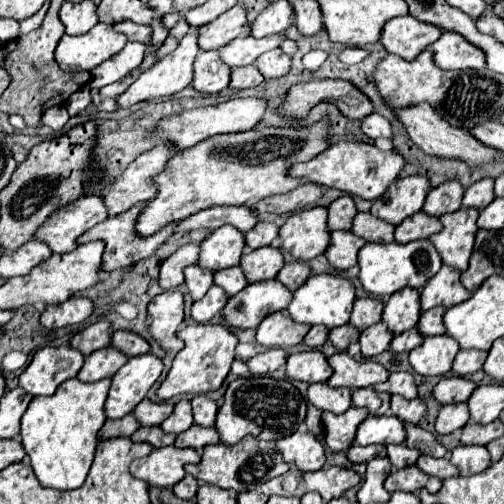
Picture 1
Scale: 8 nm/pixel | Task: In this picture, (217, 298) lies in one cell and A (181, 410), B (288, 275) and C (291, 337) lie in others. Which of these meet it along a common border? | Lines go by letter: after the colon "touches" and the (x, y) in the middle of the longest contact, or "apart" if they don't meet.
A: apart
B: apart
C: apart

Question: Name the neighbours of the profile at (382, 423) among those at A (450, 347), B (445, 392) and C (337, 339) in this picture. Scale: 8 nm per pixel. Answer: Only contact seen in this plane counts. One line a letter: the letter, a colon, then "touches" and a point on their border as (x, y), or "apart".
A: apart
B: apart
C: apart

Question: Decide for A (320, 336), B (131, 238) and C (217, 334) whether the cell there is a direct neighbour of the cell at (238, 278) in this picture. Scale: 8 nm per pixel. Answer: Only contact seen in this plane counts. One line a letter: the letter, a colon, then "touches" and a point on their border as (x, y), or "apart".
A: apart
B: apart
C: apart

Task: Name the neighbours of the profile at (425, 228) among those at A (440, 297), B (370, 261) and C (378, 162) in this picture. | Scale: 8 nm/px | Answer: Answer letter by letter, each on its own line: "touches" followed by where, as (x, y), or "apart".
A: apart
B: touches (410, 241)
C: apart

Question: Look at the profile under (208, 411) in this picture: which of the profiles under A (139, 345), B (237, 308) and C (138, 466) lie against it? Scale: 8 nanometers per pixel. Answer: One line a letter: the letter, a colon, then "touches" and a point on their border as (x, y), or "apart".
A: apart
B: apart
C: apart

